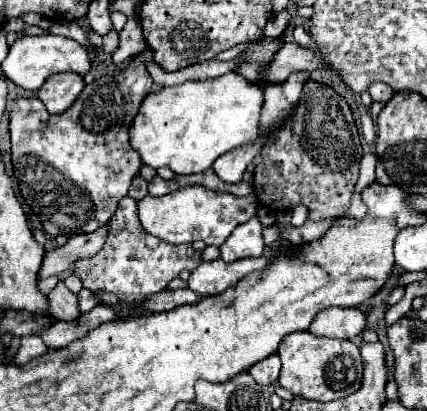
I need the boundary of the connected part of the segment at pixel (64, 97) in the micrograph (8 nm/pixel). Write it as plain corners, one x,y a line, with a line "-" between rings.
62,73
46,79
42,89
38,91
38,97
50,113
62,113
76,101
82,89
84,89
84,79
80,75

